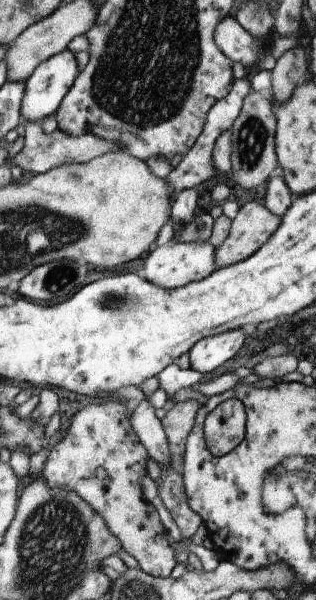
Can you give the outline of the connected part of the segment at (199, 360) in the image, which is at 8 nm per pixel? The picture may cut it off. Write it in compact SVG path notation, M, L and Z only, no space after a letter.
M242 329L238 331L230 331L230 333L222 333L222 335L214 335L214 337L206 337L202 341L198 341L190 351L190 369L204 373L214 371L218 365L222 365L224 361L228 361L230 357L234 357L238 353L238 349L244 343L244 333Z

